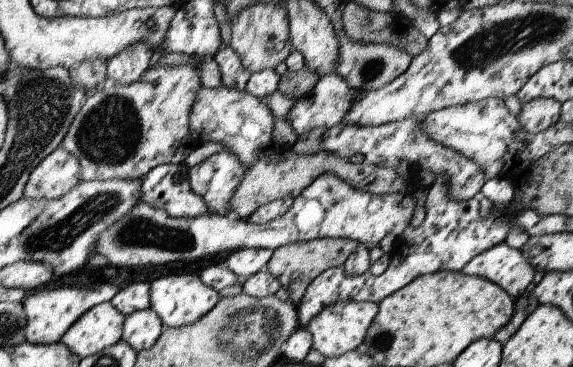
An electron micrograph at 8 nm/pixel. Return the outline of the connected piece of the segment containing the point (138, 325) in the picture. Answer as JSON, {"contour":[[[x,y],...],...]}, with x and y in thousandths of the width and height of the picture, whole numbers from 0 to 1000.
{"contour":[[[262,842],[220,858],[215,880],[215,924],[234,956],[264,948],[284,905],[286,886]]]}

